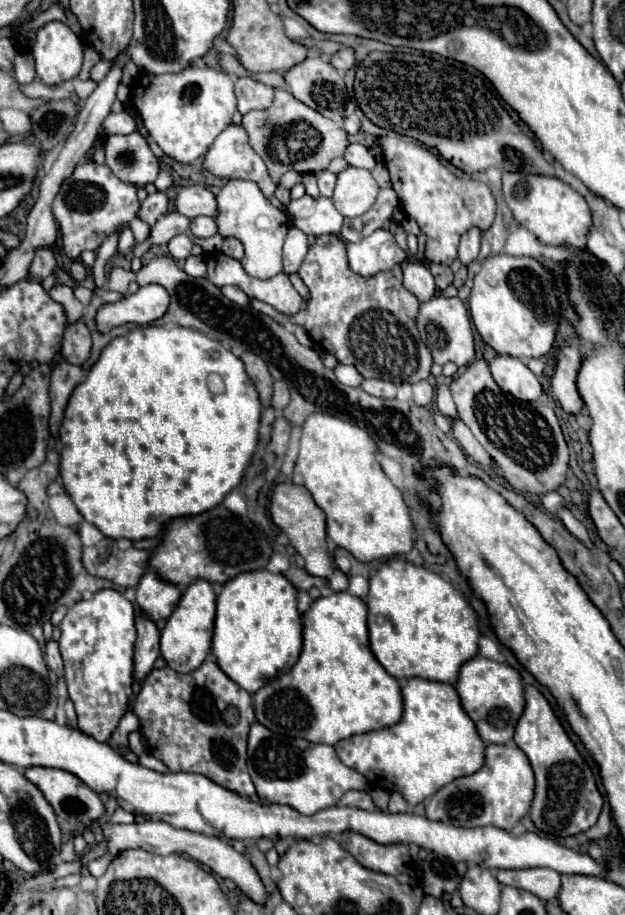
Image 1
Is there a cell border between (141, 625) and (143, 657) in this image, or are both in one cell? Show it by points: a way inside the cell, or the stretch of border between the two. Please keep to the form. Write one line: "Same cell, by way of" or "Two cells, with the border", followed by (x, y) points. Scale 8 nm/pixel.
Same cell, by way of (139, 641)

